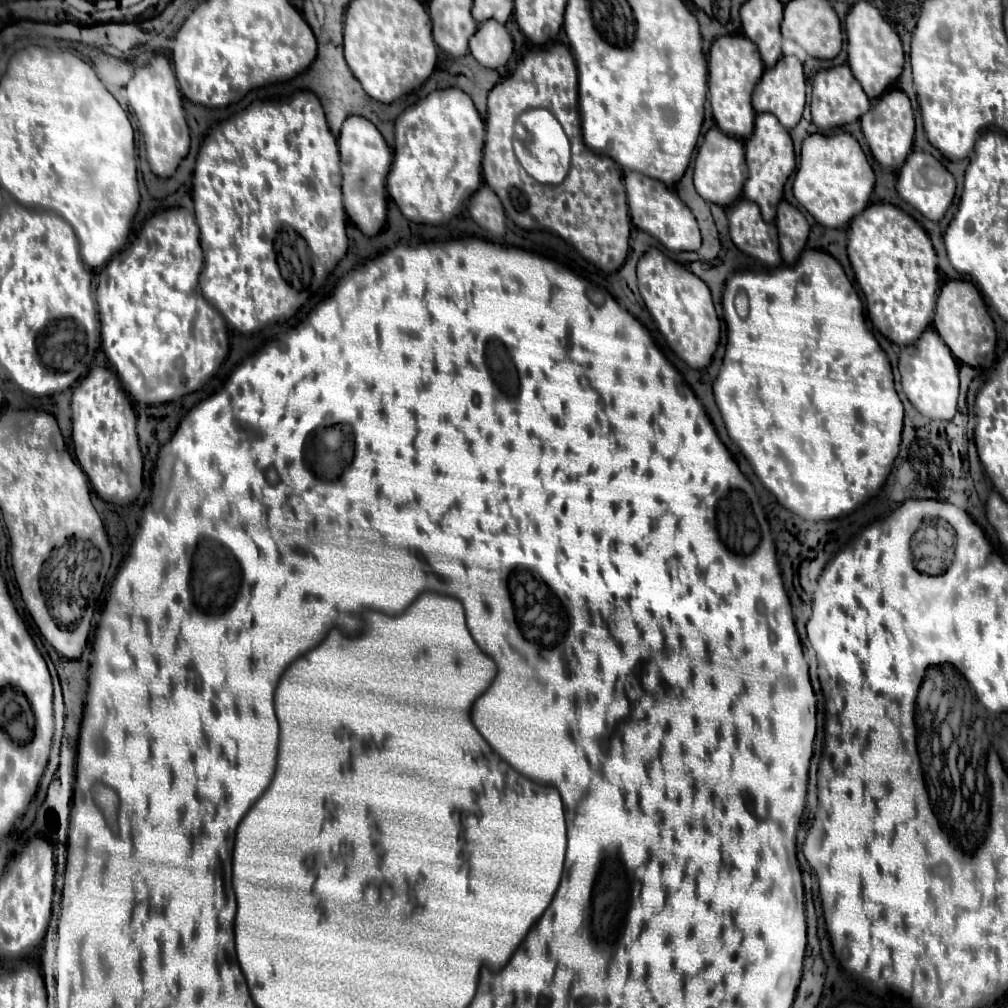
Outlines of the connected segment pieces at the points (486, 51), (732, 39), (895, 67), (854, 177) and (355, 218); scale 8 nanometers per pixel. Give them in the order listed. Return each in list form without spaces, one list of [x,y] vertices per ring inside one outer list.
[[[480,23],[478,31],[470,39],[470,53],[480,65],[494,71],[502,69],[514,53],[512,35],[500,23]]]
[[[730,35],[730,37],[720,37],[712,43],[708,57],[708,97],[716,125],[726,135],[738,139],[746,139],[748,135],[752,135],[752,123],[756,117],[752,109],[752,91],[760,81],[762,73],[764,73],[764,63],[760,59],[760,53],[756,51],[756,45],[750,39],[742,35]]]
[[[858,1],[848,11],[846,35],[848,35],[848,67],[856,77],[856,81],[862,85],[864,93],[870,99],[878,99],[902,75],[902,69],[904,69],[902,41],[894,31],[894,27],[886,23],[880,11],[868,1]]]
[[[814,133],[802,143],[800,167],[796,171],[792,189],[798,203],[816,219],[816,223],[828,229],[840,229],[868,207],[874,189],[874,171],[862,147],[850,133]]]
[[[350,115],[344,121],[342,133],[338,137],[340,147],[340,171],[342,171],[342,191],[344,191],[344,207],[350,221],[366,235],[374,237],[386,225],[386,205],[388,197],[384,191],[388,167],[392,165],[392,151],[386,145],[384,137],[364,117]]]

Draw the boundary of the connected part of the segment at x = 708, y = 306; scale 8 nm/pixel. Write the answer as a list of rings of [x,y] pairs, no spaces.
[[[648,249],[638,263],[638,289],[668,347],[696,371],[706,369],[720,343],[720,321],[708,285],[658,249]]]

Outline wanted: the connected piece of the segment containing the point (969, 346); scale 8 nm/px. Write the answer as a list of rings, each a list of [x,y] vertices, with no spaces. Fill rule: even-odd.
[[[948,281],[940,289],[938,303],[936,303],[934,329],[958,361],[962,361],[970,367],[982,367],[982,369],[992,367],[994,349],[996,349],[996,331],[994,331],[992,317],[986,311],[984,299],[972,283],[968,283],[968,281]]]

